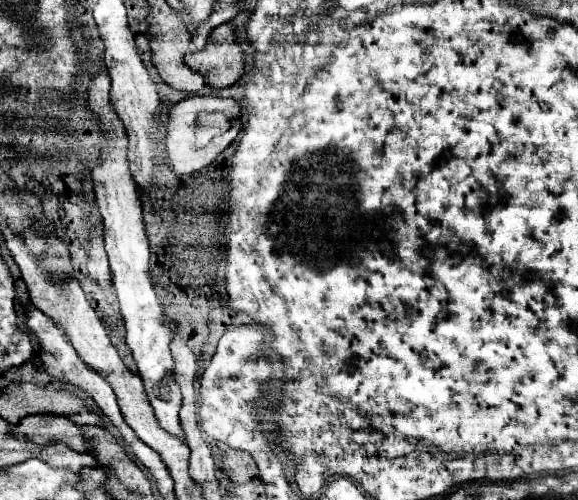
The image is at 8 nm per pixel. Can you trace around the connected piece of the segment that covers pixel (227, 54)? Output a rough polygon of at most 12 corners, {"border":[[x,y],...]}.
{"border":[[223,23],[205,49],[185,55],[209,87],[243,75],[243,51]]}

